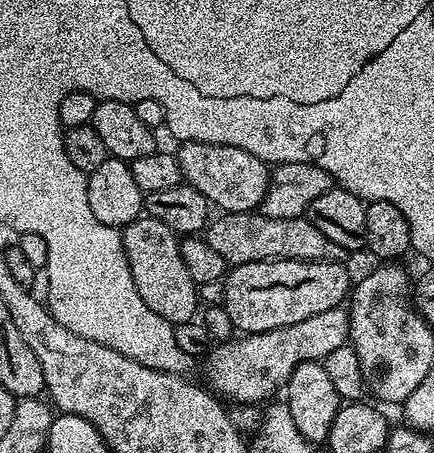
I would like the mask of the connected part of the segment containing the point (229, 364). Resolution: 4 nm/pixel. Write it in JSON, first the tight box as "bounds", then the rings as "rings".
{"bounds":[203,305,350,405],"rings":[[[340,305],[325,309],[325,313],[316,313],[305,321],[297,321],[297,325],[285,325],[281,329],[256,335],[232,337],[227,342],[212,346],[207,352],[207,364],[203,367],[207,374],[206,386],[224,400],[236,399],[234,402],[239,405],[259,405],[255,403],[262,399],[270,400],[274,391],[282,392],[286,388],[297,365],[322,361],[326,355],[333,353],[333,349],[345,346],[350,334],[348,308]]]}

